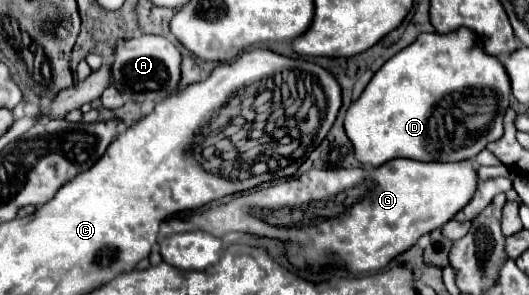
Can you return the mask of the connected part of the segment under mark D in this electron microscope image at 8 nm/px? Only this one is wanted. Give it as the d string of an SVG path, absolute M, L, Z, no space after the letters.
M460 28L450 34L420 34L410 48L390 58L370 80L362 96L352 102L344 118L344 130L354 144L356 160L374 168L394 158L418 162L462 162L472 160L486 144L502 136L502 116L510 100L510 80L502 62L482 50L478 36Z

